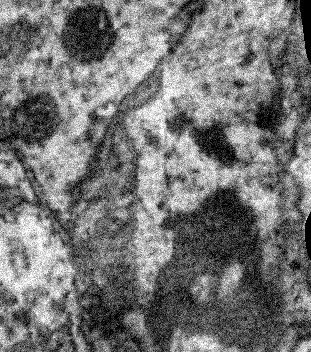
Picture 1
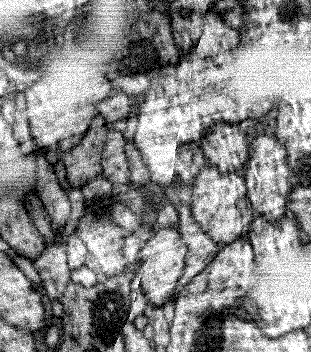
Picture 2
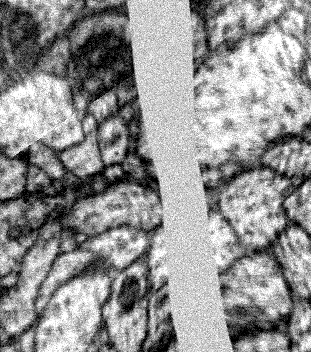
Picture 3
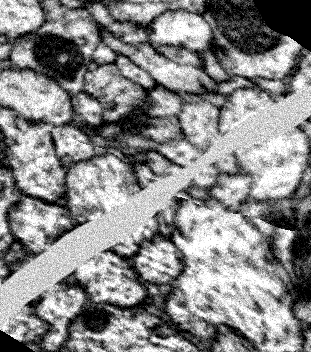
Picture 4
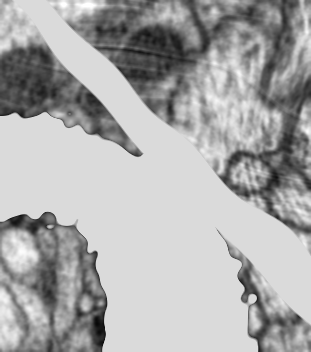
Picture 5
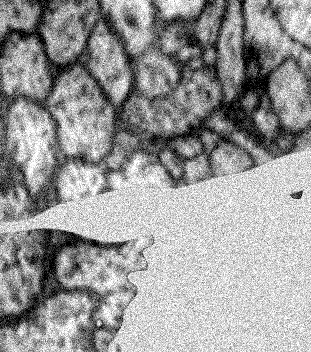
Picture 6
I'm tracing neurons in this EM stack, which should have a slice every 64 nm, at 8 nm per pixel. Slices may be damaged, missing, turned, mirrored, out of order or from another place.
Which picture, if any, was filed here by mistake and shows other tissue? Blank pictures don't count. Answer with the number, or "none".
1

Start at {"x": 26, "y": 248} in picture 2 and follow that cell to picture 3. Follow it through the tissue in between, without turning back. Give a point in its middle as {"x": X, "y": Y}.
{"x": 10, "y": 171}

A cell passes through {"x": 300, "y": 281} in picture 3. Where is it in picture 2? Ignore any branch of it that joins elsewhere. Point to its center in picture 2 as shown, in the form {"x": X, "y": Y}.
{"x": 276, "y": 249}

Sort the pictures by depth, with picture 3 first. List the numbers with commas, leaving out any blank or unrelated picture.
3, 6, 5, 4, 2

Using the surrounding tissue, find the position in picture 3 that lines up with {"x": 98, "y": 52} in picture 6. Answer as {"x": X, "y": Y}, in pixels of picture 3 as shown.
{"x": 222, "y": 252}

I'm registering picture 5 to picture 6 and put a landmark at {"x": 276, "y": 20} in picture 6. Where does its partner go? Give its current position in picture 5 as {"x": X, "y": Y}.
{"x": 19, "y": 311}

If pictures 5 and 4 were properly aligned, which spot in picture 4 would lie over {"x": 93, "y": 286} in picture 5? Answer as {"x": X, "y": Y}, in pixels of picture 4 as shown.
{"x": 110, "y": 67}

